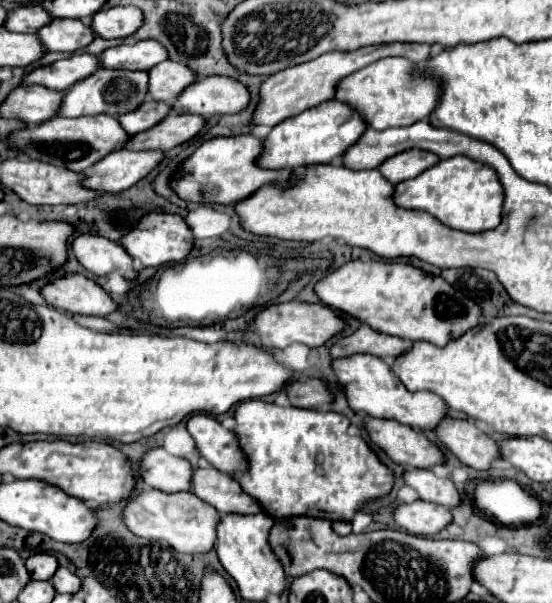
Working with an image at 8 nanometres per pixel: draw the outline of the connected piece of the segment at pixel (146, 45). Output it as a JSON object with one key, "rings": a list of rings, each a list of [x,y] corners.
{"rings":[[[142,40],[136,44],[120,44],[114,48],[106,48],[98,54],[98,62],[102,68],[124,68],[124,70],[150,70],[158,62],[164,62],[168,54],[164,54],[164,46],[154,40]]]}

